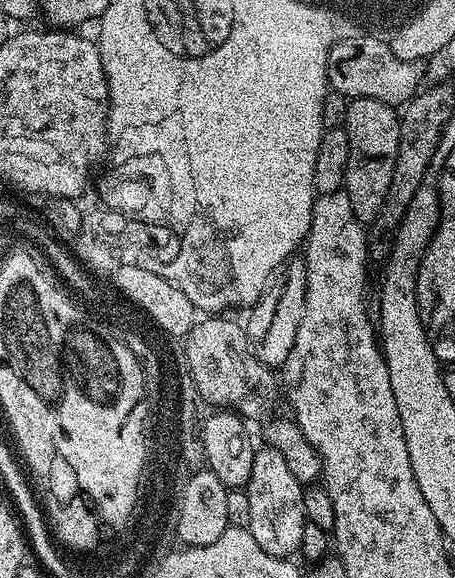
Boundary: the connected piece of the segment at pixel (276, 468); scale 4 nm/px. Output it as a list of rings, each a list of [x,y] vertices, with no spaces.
[[[271,448],[263,449],[259,449],[254,455],[252,476],[244,489],[251,506],[248,530],[265,552],[294,554],[302,547],[303,530],[308,522],[304,486],[293,477],[282,454]]]

